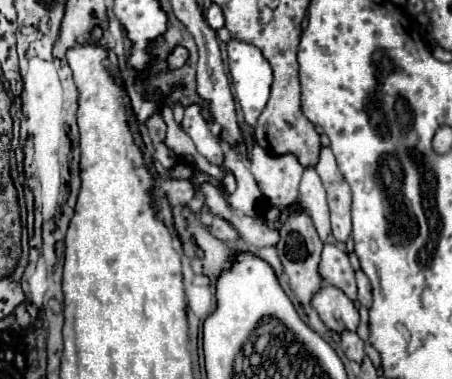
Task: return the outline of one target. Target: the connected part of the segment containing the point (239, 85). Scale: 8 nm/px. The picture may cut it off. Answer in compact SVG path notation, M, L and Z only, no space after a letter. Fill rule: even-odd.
M240 40L228 42L228 66L244 122L254 126L270 96L272 68L256 46L248 46Z

